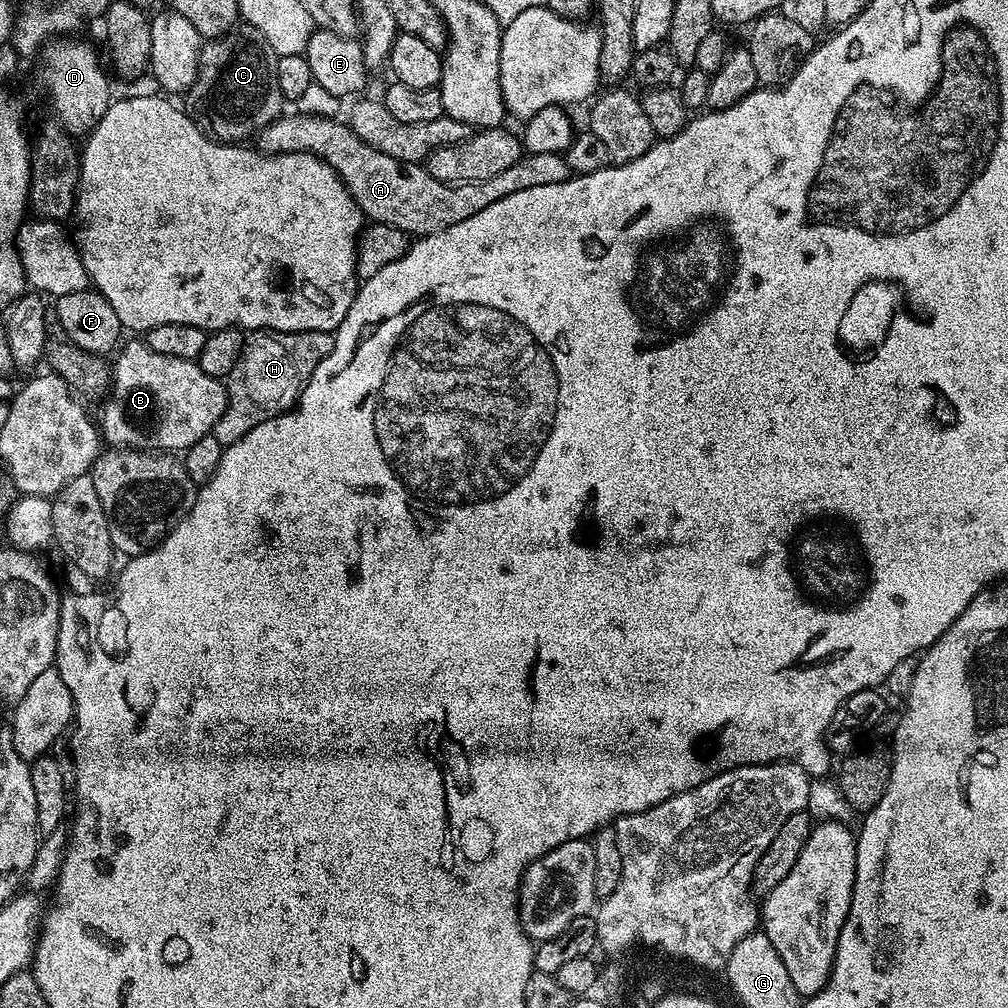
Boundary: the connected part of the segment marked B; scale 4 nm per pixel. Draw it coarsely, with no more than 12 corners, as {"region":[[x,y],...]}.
{"region":[[140,338],[119,349],[98,428],[183,454],[226,410],[223,379]]}

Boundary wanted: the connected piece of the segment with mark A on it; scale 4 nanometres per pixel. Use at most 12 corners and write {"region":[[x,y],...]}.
{"region":[[284,116],[265,154],[310,152],[369,221],[438,234],[506,198],[506,172],[438,182],[328,116]]}

